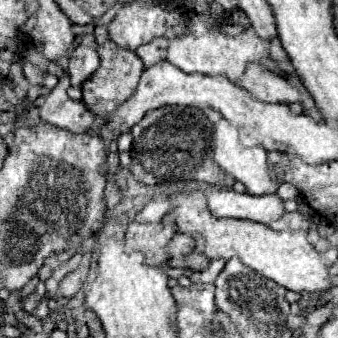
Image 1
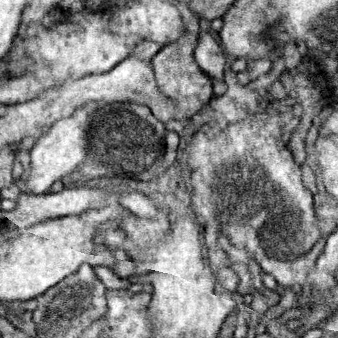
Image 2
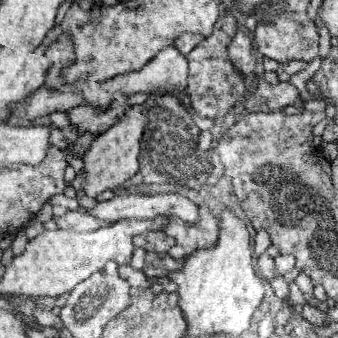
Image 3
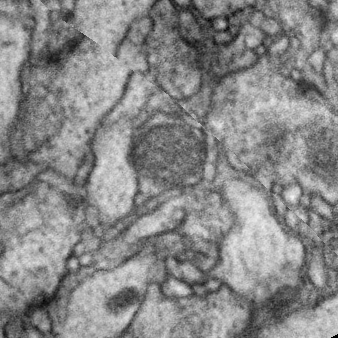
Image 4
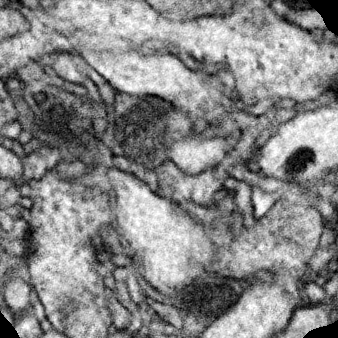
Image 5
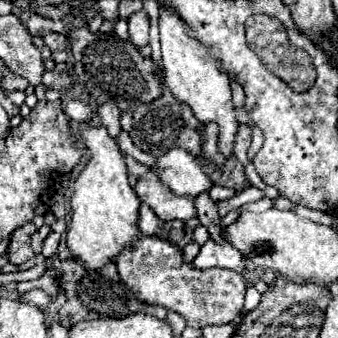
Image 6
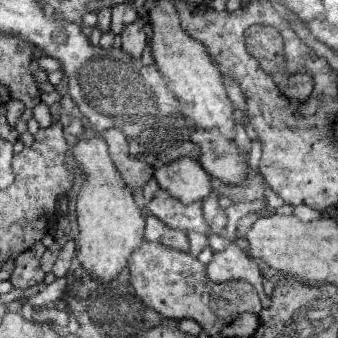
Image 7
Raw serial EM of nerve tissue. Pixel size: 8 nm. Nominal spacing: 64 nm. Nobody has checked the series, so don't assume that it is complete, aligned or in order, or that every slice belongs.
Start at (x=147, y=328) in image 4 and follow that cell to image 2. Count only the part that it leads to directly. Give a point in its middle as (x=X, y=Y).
(x=63, y=314)

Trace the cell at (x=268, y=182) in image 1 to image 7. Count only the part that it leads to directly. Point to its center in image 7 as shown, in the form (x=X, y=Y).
(x=191, y=78)

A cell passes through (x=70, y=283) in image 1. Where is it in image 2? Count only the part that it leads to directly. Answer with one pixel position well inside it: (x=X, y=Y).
(x=219, y=261)

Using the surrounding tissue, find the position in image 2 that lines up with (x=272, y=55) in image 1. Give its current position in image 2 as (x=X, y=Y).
(x=21, y=54)

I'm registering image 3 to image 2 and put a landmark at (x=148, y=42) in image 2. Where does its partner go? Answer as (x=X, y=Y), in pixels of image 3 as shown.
(x=182, y=39)

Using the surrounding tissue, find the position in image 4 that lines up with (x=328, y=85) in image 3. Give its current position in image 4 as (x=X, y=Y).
(x=281, y=19)

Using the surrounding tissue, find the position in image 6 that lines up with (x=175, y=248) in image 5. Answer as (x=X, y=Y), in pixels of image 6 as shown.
(x=110, y=238)

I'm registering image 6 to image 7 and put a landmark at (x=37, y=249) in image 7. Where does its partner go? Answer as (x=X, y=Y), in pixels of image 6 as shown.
(x=27, y=224)

